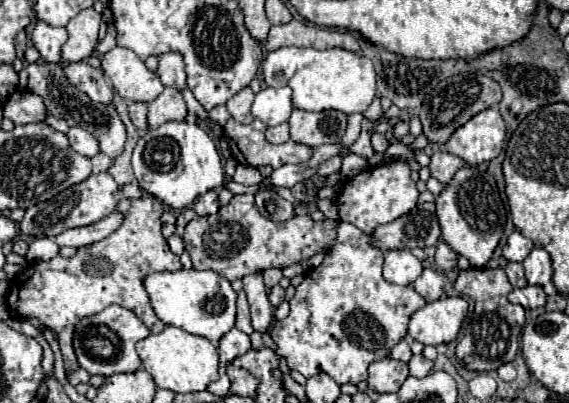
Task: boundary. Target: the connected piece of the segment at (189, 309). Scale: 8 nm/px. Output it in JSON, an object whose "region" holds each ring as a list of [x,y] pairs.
{"region":[[[177,270],[177,272],[157,272],[157,274],[149,274],[145,278],[145,288],[147,294],[151,298],[151,306],[155,310],[155,314],[171,326],[183,328],[189,334],[197,334],[203,336],[207,340],[211,340],[213,344],[217,344],[221,340],[223,334],[227,334],[233,326],[235,326],[235,300],[237,300],[237,292],[231,288],[231,282],[225,280],[223,276],[215,274],[213,270]]]}

